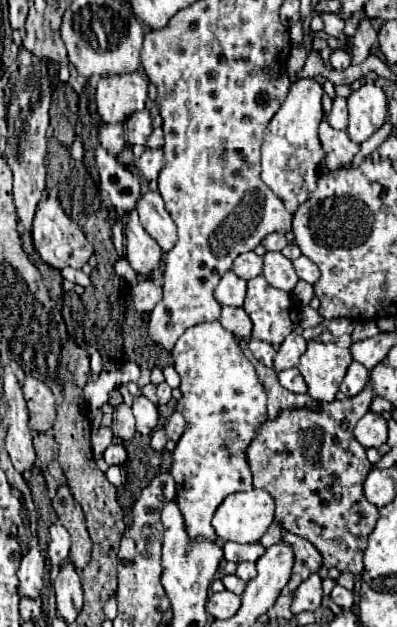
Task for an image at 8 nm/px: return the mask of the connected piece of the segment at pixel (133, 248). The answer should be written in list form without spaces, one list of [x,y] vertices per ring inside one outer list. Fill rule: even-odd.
[[[136,210],[128,212],[124,216],[124,234],[126,234],[126,258],[130,266],[150,280],[148,276],[160,266],[162,262],[162,248],[158,246],[156,240],[152,240],[142,224],[138,222]]]

